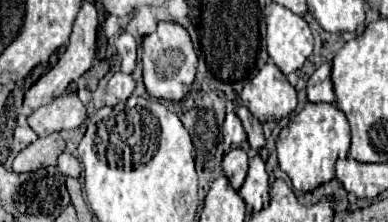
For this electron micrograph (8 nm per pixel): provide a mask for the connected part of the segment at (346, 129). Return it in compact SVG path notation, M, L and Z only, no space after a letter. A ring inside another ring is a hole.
M322 64L308 80L308 104L302 112L298 112L288 126L280 130L276 150L278 150L278 164L282 172L286 172L292 180L294 190L308 192L316 186L330 182L334 178L334 162L344 158L350 148L350 126L344 112L334 102L334 88L330 78L332 66ZM316 102L316 104L314 104Z

